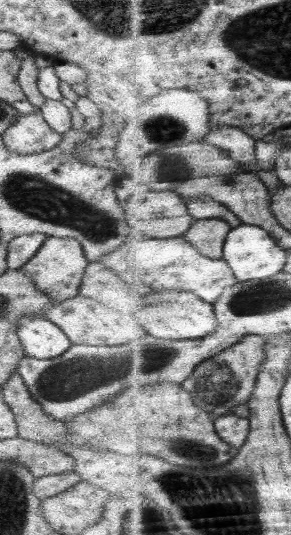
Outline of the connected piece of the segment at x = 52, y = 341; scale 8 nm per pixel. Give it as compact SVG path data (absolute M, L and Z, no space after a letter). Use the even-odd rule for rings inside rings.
M24 316L17 331L26 356L41 360L61 356L71 345L68 336L44 316Z

